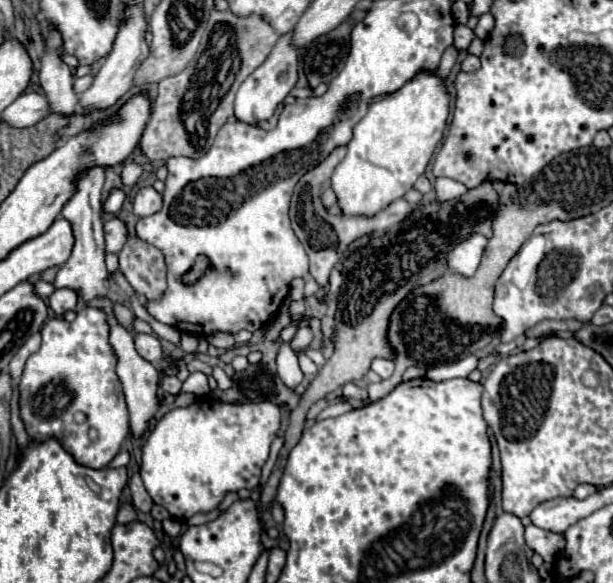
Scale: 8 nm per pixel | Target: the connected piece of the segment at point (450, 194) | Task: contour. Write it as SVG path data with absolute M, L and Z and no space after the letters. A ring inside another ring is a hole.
M436 179L434 183L434 189L436 189L436 195L438 195L438 201L440 203L446 203L446 201L452 201L460 195L466 193L466 187L460 183L460 181L454 181L454 179Z

